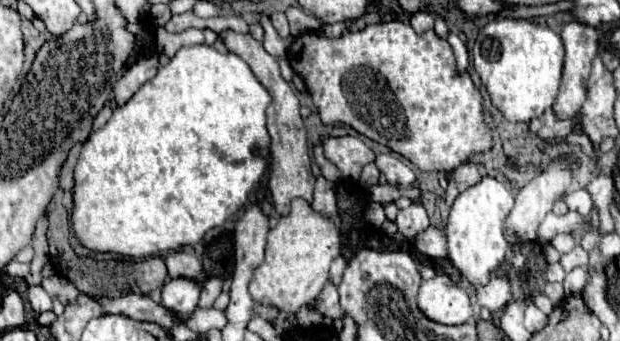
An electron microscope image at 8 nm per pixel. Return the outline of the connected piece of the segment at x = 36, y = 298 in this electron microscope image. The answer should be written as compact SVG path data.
M30 287L28 289L28 301L30 301L32 309L38 311L38 313L52 309L52 299L42 287Z

